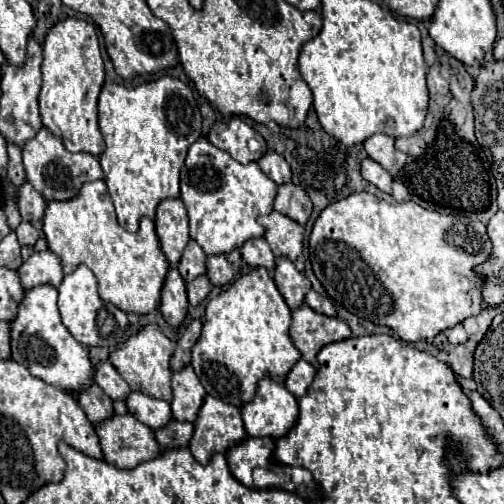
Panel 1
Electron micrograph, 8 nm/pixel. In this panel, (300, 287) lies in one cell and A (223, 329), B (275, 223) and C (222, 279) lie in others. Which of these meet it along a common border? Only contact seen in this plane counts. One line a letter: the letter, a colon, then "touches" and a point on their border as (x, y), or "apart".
A: touches (281, 293)
B: touches (285, 257)
C: apart

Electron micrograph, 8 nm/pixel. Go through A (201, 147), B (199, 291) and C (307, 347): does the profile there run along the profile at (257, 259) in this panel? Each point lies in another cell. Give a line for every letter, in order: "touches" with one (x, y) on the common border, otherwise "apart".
A: touches (251, 239)
B: apart
C: apart

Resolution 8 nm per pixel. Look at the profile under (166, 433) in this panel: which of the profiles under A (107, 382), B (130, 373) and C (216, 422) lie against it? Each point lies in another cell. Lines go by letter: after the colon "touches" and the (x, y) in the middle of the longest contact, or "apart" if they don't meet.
A: apart
B: apart
C: touches (192, 434)

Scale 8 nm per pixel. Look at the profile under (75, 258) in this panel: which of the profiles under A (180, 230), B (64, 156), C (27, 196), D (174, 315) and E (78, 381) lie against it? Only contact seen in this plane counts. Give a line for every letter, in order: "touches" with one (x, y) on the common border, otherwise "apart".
A: touches (160, 245)
B: touches (78, 193)
C: touches (44, 213)
D: touches (163, 286)
E: apart

